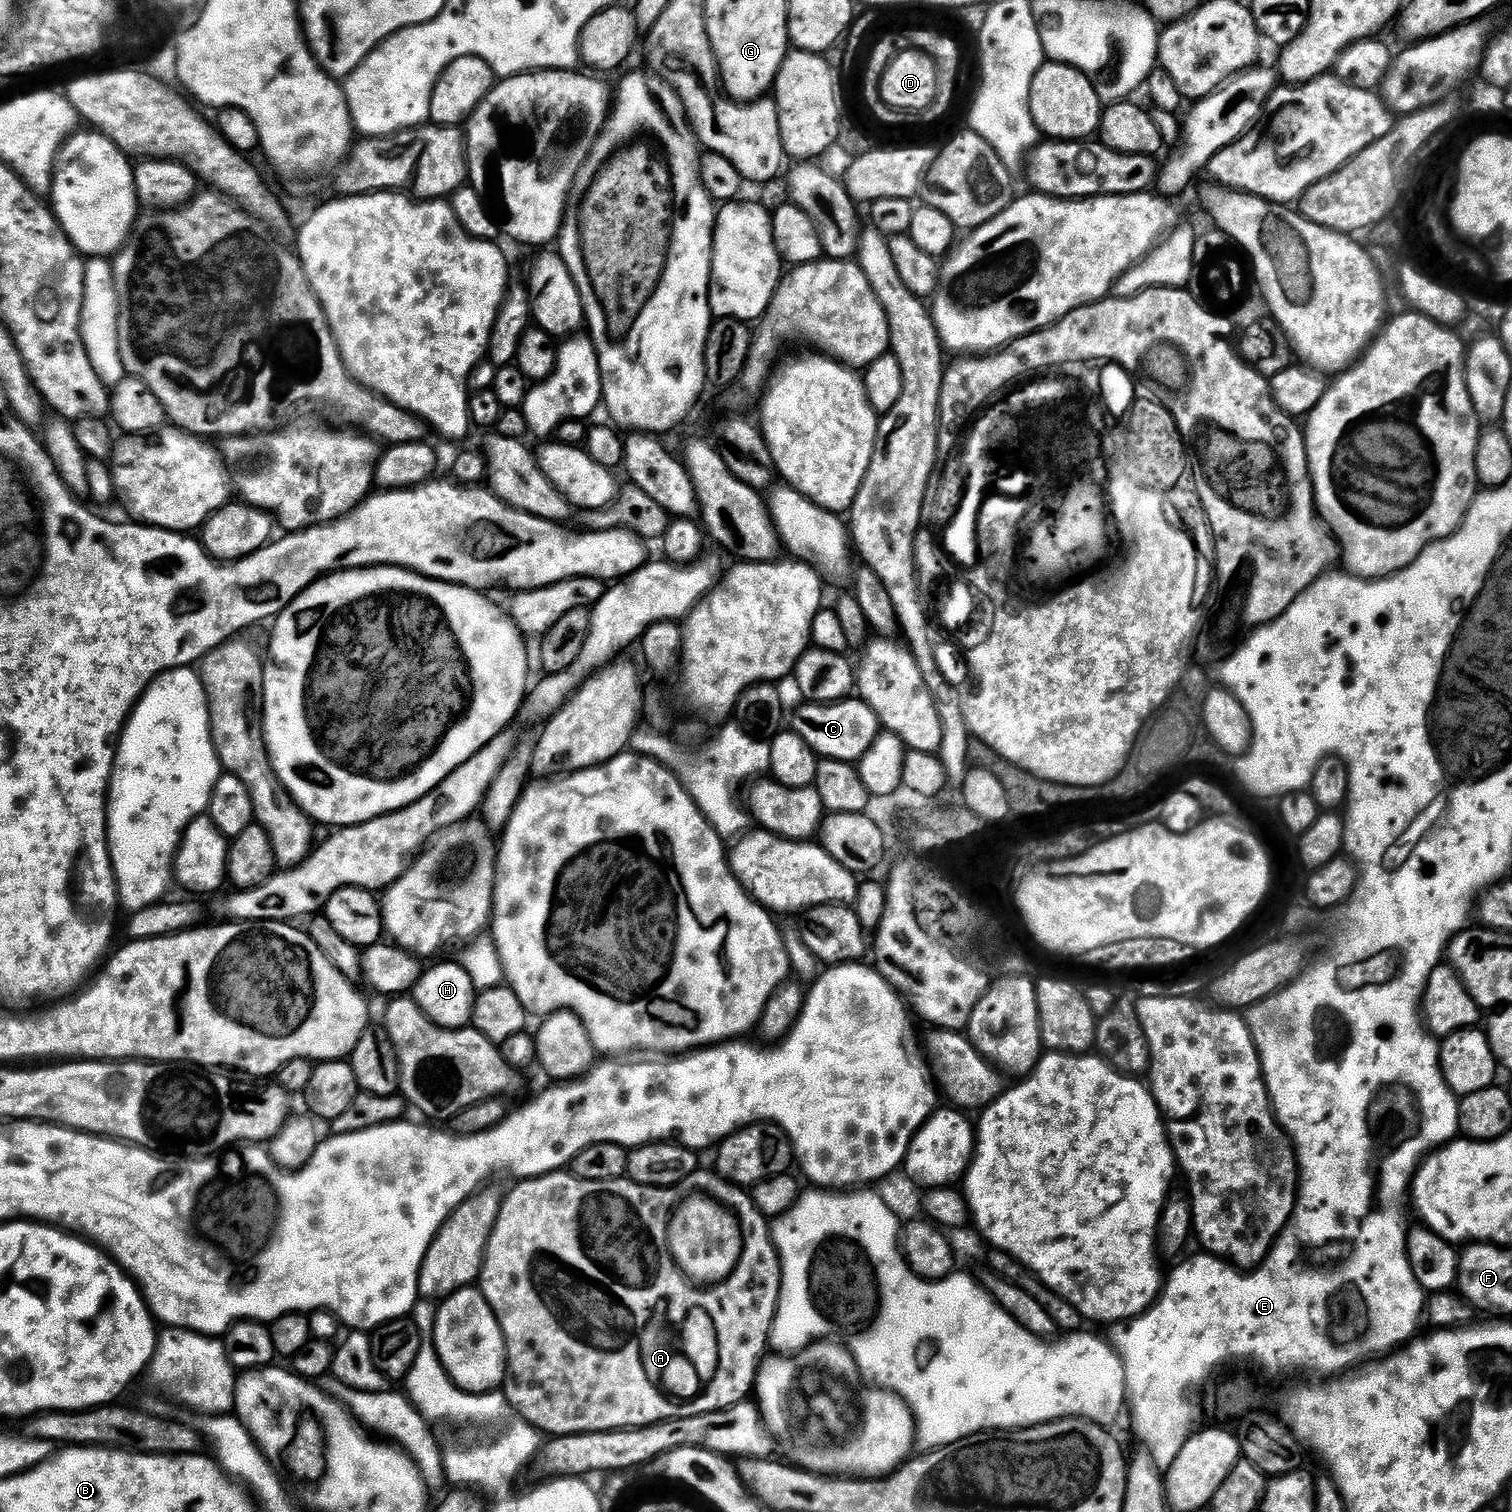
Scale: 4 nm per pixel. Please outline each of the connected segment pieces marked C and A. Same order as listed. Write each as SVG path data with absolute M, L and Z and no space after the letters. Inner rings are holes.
M845 698L835 704L801 703L793 707L791 731L801 736L815 750L817 757L845 762L859 761L874 743L882 725L874 710L859 698Z
M557 1170L549 1172L547 1176L534 1176L531 1178L524 1178L519 1181L520 1184L508 1197L499 1201L500 1212L497 1214L496 1225L494 1226L490 1238L488 1239L488 1245L484 1251L484 1265L480 1267L480 1275L478 1277L478 1287L480 1292L486 1298L486 1302L490 1306L490 1310L494 1310L494 1314L498 1318L498 1326L502 1330L504 1335L504 1349L508 1351L508 1370L506 1373L506 1379L502 1385L502 1391L504 1397L507 1398L508 1403L511 1404L513 1412L524 1420L528 1424L532 1425L537 1432L543 1434L548 1438L555 1438L558 1436L577 1436L578 1434L586 1434L587 1432L617 1432L620 1428L645 1428L651 1424L661 1424L667 1420L681 1420L682 1418L690 1418L691 1416L701 1416L706 1414L704 1410L704 1397L708 1396L708 1383L713 1382L712 1368L716 1369L716 1360L720 1360L720 1368L744 1368L744 1364L752 1364L752 1360L765 1359L766 1354L764 1351L769 1351L770 1337L772 1334L772 1323L776 1317L776 1307L780 1304L780 1254L776 1250L776 1243L772 1240L772 1229L769 1221L757 1210L752 1201L751 1195L747 1191L740 1190L737 1196L724 1196L723 1192L717 1190L713 1186L714 1178L704 1172L705 1170L697 1171L695 1176L689 1178L689 1180L683 1180L681 1184L675 1184L669 1188L651 1188L650 1186L642 1186L636 1184L633 1180L627 1178L623 1180L583 1180L580 1176L572 1175L568 1170ZM696 1184L702 1184L704 1190L702 1194L710 1198L710 1202L720 1202L723 1212L732 1212L732 1224L734 1224L734 1232L736 1232L736 1256L732 1260L732 1268L728 1268L724 1274L704 1274L706 1272L706 1262L710 1262L710 1256L702 1258L702 1268L684 1268L684 1246L682 1246L682 1268L680 1268L680 1250L678 1246L688 1242L688 1232L680 1232L678 1224L678 1210L682 1210L682 1204L688 1200L688 1186L696 1186ZM606 1200L620 1200L624 1206L620 1210L626 1210L626 1220L622 1220L622 1224L618 1224L618 1228L612 1228L612 1232L602 1232L602 1210L606 1212ZM700 1288L709 1288L708 1296ZM744 1288L756 1288L756 1300L752 1300L752 1292L748 1292L748 1300L744 1300ZM740 1312L760 1312L760 1316L740 1316ZM752 1320L760 1320L760 1332L756 1332L756 1324L752 1324Z

